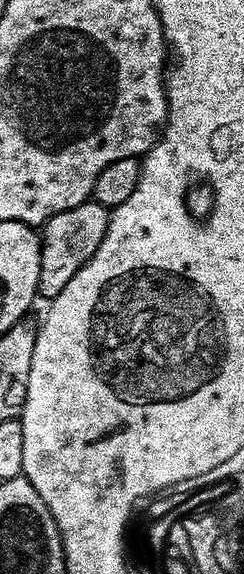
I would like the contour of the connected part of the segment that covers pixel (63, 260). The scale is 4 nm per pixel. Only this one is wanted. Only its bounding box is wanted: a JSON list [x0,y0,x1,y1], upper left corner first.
[38,201,109,301]

